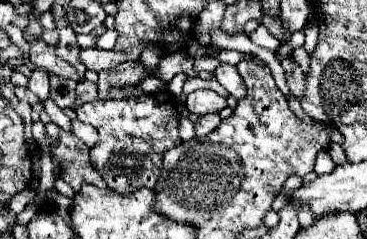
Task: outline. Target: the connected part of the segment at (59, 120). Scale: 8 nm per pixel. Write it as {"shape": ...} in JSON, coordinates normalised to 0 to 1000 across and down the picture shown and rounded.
{"shape":[[[131,410],[131,418],[120,418],[120,460],[125,460],[125,477],[136,485],[136,502],[153,519],[153,527],[163,527],[169,544],[191,544],[191,494],[153,444],[153,427],[142,418],[142,410]]]}

